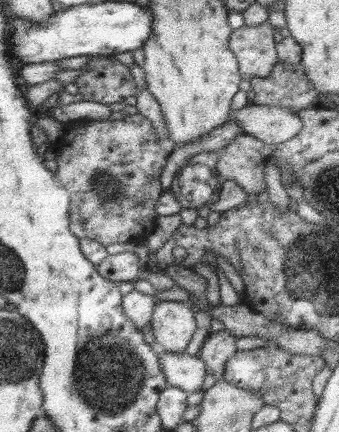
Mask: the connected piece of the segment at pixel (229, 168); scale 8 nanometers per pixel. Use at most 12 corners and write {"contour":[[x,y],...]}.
{"contour":[[236,136],[216,162],[220,181],[247,195],[268,190],[276,145]]}

